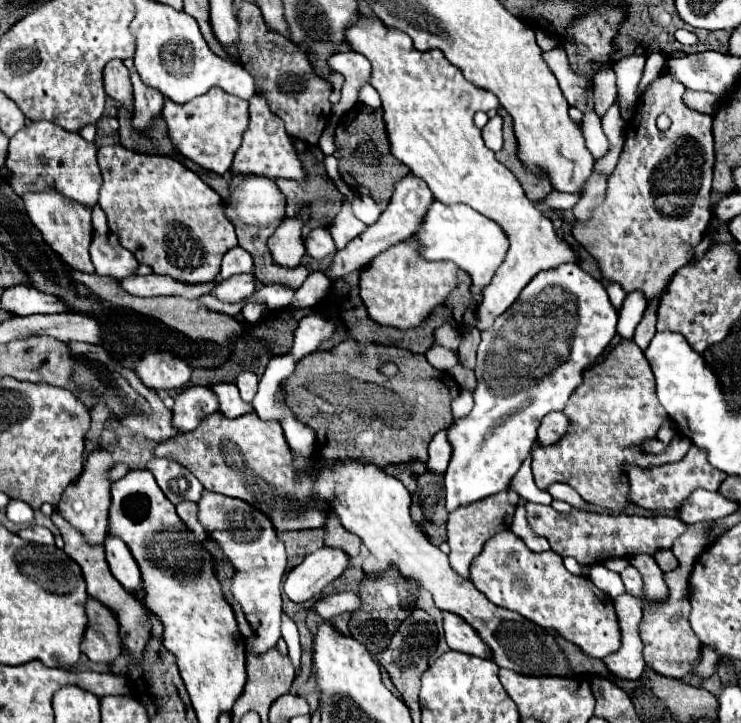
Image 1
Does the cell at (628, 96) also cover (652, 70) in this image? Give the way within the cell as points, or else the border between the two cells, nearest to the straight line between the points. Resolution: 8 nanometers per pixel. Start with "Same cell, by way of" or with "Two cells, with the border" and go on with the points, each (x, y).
Two cells, with the border (639, 96), (638, 89), (641, 78), (643, 76), (646, 58)

